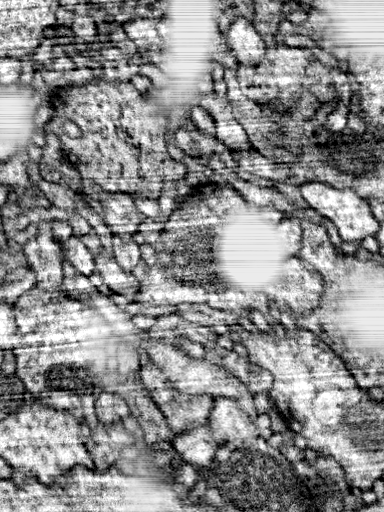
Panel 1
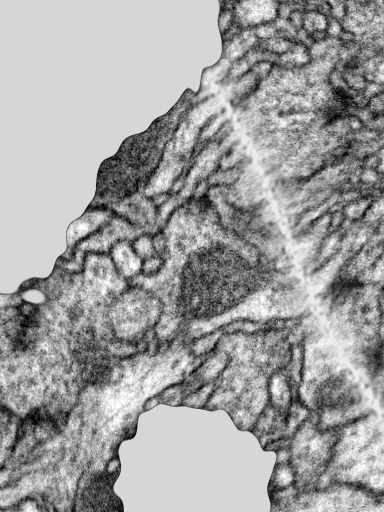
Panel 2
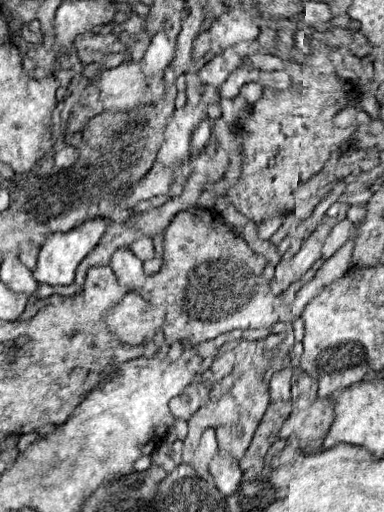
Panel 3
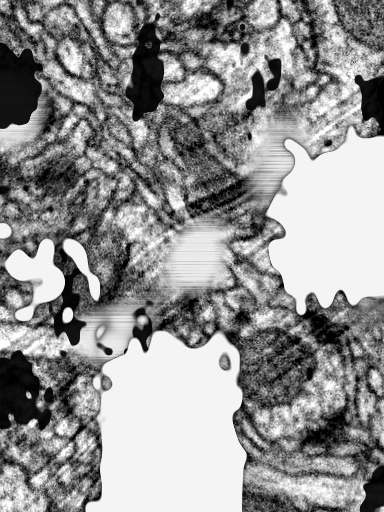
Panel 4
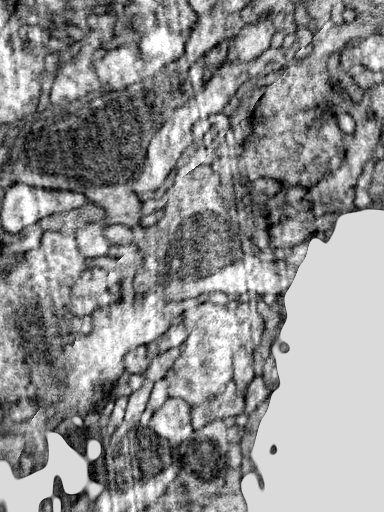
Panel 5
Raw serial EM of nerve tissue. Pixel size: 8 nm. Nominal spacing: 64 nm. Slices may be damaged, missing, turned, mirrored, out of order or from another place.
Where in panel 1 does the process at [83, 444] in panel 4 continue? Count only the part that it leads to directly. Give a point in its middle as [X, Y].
[128, 361]

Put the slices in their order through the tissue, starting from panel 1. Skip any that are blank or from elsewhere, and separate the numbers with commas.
1, 3, 2, 5, 4

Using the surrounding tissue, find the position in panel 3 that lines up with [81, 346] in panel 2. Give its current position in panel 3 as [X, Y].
[82, 361]

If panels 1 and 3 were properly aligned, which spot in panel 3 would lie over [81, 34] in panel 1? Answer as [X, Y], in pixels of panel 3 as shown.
[318, 23]

